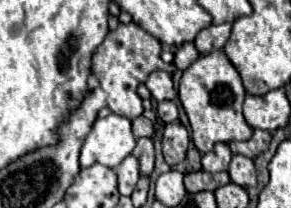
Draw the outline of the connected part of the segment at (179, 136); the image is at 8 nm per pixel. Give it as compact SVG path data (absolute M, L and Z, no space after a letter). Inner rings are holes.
M172 122L164 126L164 136L162 136L162 154L166 164L176 166L178 162L184 160L186 148L190 144L190 136L186 128L180 122Z

